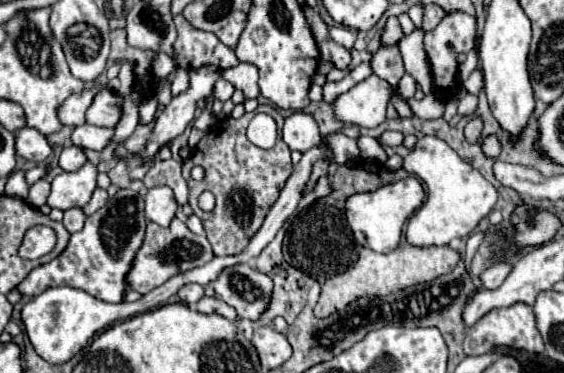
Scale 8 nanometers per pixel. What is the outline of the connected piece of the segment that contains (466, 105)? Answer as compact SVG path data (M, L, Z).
M467 93L461 101L459 101L459 115L471 115L477 109L477 97Z

